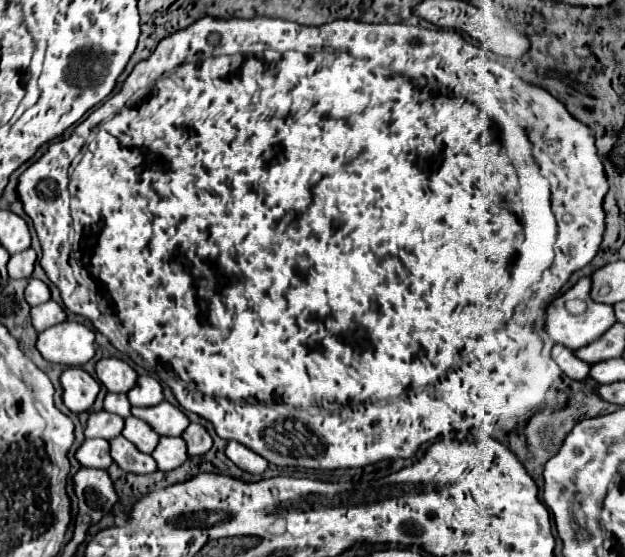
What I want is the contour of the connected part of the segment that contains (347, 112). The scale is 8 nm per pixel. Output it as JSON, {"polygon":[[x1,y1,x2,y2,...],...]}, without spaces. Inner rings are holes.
{"polygon":[[203,16,191,26,163,38,147,60,135,64,119,92,93,110,69,138,49,142,47,152,21,174,17,190,43,248,41,266,61,290,65,308,89,318,119,352,163,380,187,412,209,420,221,438,241,442,278,467,361,468,385,458,413,458,419,446,427,442,453,440,481,446,497,435,499,422,525,416,545,400,555,380,555,368,541,356,543,340,539,334,545,319,541,316,571,274,595,258,605,232,603,198,609,192,609,182,595,150,595,138,591,136,591,128,573,118,547,90,521,80,511,68,453,30,367,24,347,18,323,26,303,26,267,16,253,16,249,20],[509,118,525,128,527,138,535,146,533,156,549,182,549,204,555,216,553,264,541,272,539,280,545,296,539,296,535,282,519,300,509,298,509,286,521,230,517,210,511,210,511,196,505,196,501,172,515,170,503,140,503,126],[83,268,89,276,87,284,83,284],[277,404,305,412,323,412,309,412,313,422,299,420,307,430,285,430,279,414,275,414]]}

